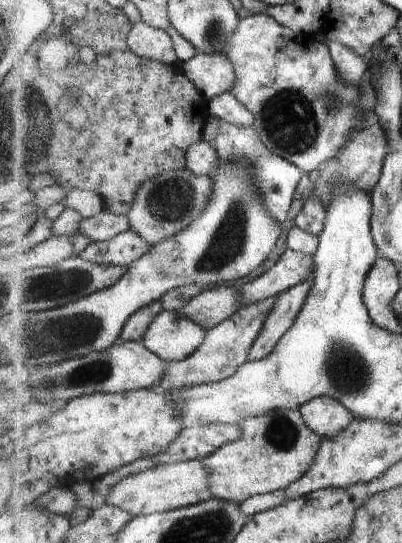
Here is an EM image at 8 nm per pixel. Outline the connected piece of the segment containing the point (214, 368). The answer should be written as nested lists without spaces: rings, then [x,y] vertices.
[[[275,297],[245,305],[229,320],[212,328],[194,355],[184,361],[168,363],[166,375],[158,386],[172,391],[173,389],[196,387],[205,383],[222,381],[237,374],[237,371],[248,363],[250,348],[254,346],[255,339],[261,334],[264,324],[277,302],[278,298]]]

